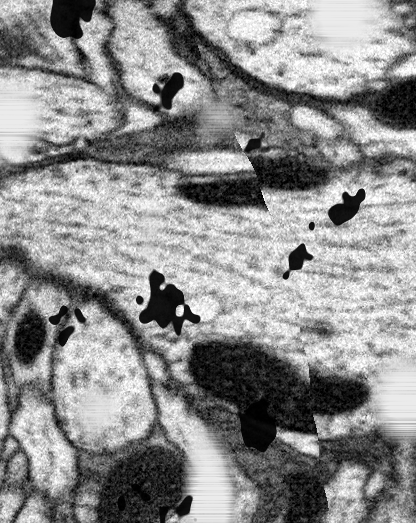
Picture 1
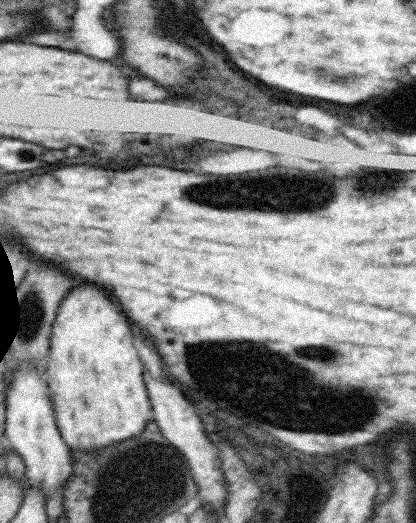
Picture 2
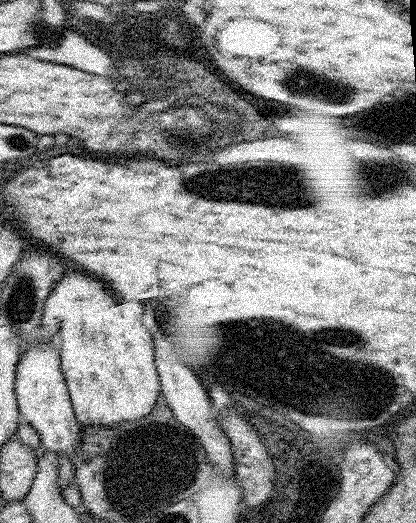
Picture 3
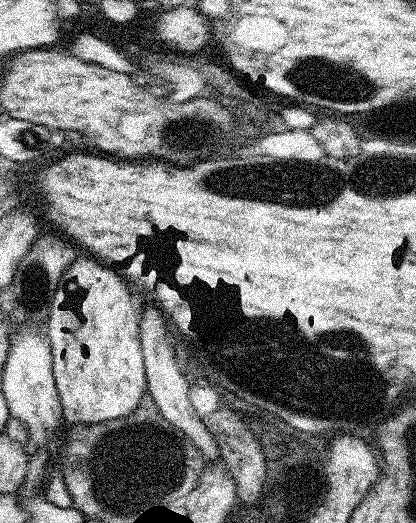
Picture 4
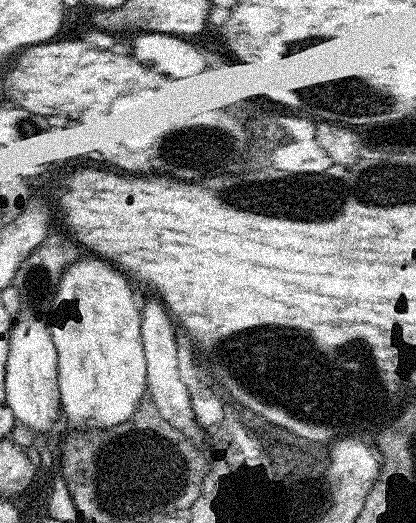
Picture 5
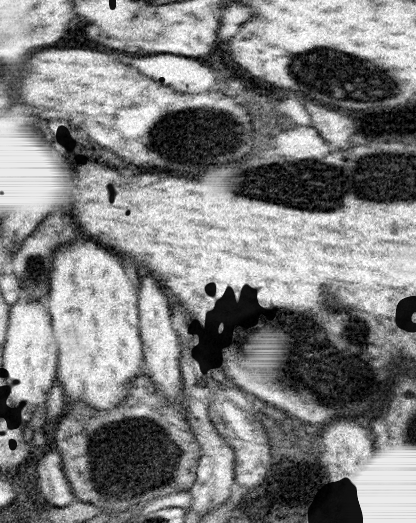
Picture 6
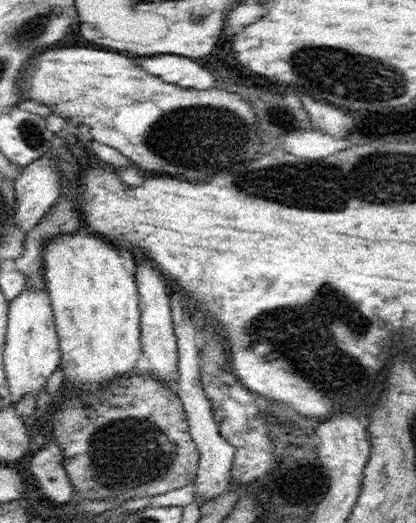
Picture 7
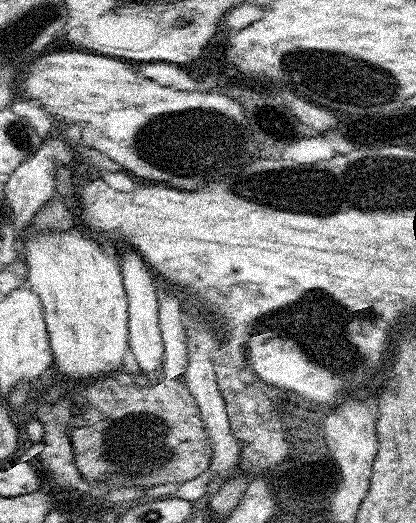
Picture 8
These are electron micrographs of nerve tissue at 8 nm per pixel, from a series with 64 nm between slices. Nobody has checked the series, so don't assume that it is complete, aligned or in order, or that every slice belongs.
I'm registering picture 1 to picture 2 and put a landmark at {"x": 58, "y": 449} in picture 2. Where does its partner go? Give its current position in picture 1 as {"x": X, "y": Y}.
{"x": 63, "y": 443}

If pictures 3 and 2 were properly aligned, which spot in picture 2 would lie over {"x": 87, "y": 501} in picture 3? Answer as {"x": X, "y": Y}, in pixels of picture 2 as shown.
{"x": 74, "y": 521}

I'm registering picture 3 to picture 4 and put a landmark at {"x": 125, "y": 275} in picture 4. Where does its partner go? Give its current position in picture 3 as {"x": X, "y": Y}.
{"x": 114, "y": 278}

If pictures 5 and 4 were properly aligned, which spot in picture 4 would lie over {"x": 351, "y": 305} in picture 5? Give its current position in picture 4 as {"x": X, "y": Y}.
{"x": 347, "y": 292}

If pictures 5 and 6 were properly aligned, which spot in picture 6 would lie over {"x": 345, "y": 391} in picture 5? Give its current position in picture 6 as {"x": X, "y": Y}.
{"x": 341, "y": 379}

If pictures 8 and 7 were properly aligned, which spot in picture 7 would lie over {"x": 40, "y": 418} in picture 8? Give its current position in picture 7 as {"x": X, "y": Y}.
{"x": 51, "y": 413}

